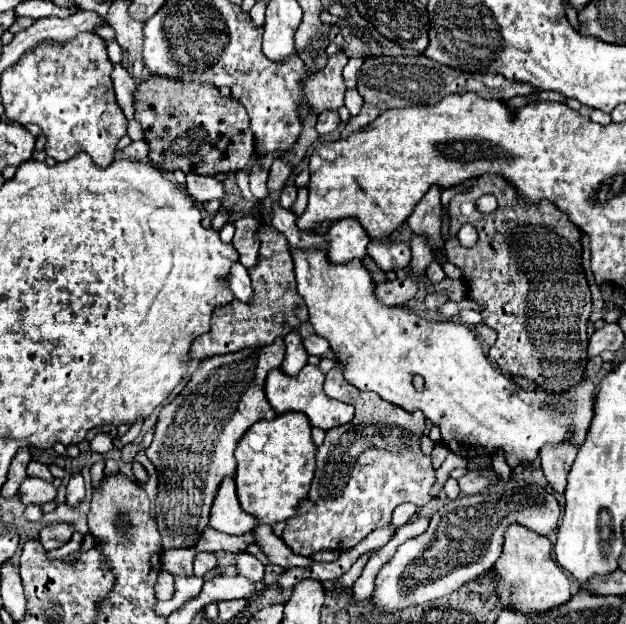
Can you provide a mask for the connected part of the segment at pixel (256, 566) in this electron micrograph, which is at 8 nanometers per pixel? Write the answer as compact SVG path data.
M240 551L234 555L234 567L238 575L248 577L250 581L262 581L264 577L264 565L248 551Z

